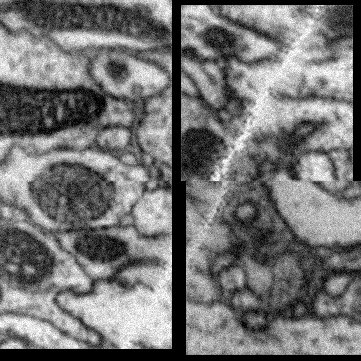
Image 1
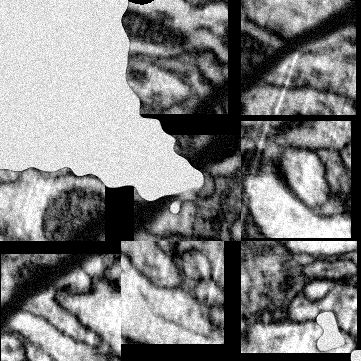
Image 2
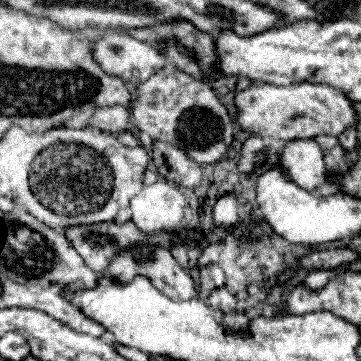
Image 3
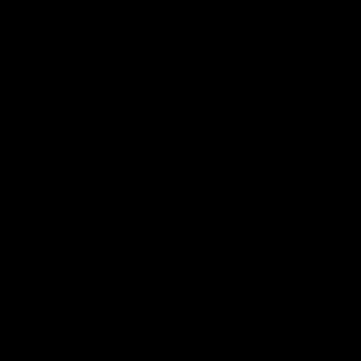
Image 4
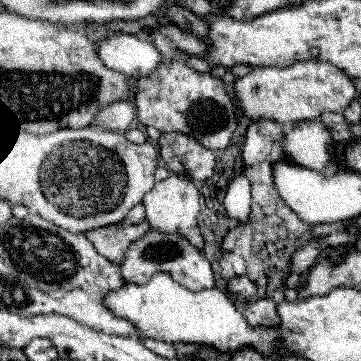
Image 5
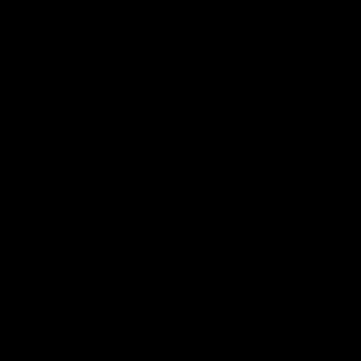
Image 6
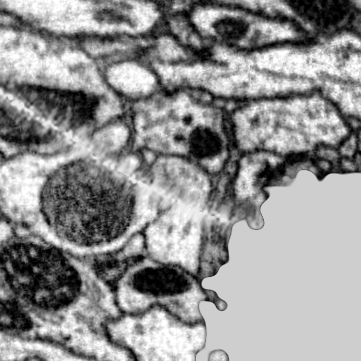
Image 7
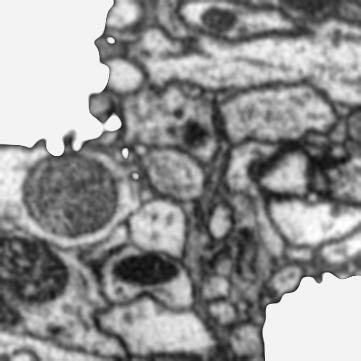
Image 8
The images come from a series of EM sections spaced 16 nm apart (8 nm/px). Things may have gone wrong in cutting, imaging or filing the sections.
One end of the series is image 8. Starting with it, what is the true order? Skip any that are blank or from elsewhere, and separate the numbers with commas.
8, 7, 5, 3, 2, 1

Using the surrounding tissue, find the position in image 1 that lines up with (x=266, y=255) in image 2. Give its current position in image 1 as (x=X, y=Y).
(x=285, y=252)

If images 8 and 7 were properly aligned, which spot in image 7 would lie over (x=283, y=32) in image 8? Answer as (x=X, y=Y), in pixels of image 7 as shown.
(x=296, y=43)

